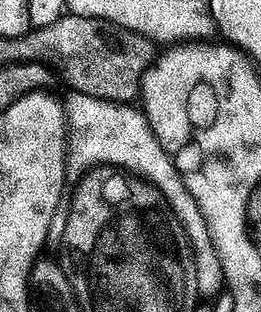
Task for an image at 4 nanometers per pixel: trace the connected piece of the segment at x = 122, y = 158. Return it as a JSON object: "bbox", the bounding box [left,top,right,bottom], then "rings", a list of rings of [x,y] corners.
{"bbox":[63,92,226,295],"rings":[[[75,92],[63,99],[66,123],[66,153],[64,155],[64,181],[75,184],[97,166],[111,166],[125,171],[145,182],[149,182],[164,197],[164,203],[178,220],[188,237],[194,260],[194,280],[197,295],[216,294],[225,289],[226,283],[222,264],[210,240],[210,228],[206,228],[206,216],[198,208],[198,200],[190,196],[178,168],[172,158],[158,144],[143,109],[123,102],[107,102],[94,96]]]}

